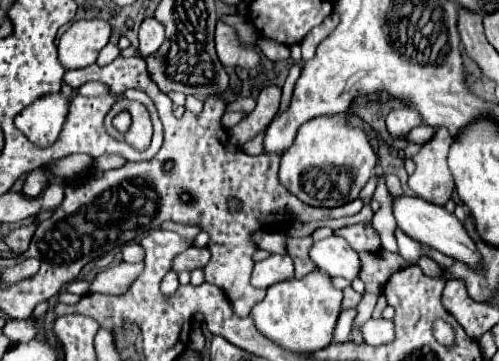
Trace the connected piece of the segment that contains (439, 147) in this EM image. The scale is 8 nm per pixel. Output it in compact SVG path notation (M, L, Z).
M438 128L434 138L412 158L416 162L416 170L408 178L408 186L416 196L438 206L444 206L454 192L454 180L446 162L452 140L454 138L446 128Z

